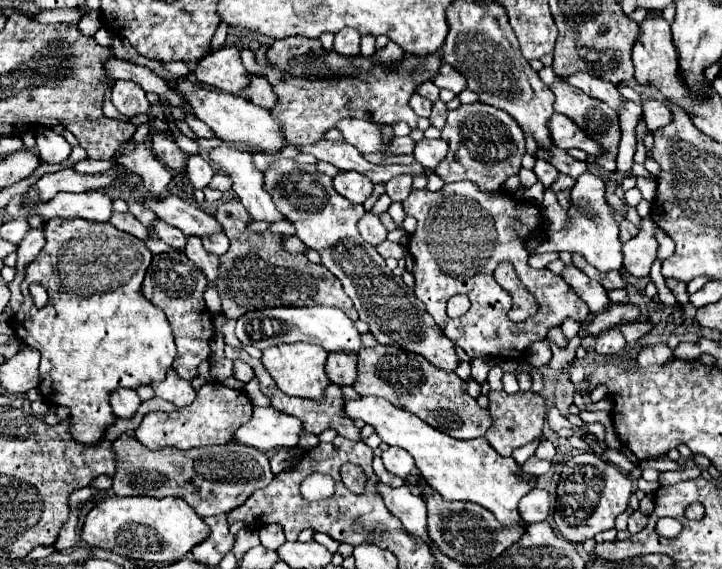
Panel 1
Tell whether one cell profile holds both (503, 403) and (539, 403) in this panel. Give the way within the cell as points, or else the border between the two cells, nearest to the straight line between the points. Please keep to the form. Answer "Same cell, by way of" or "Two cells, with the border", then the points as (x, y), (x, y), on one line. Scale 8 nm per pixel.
Same cell, by way of (521, 415)

